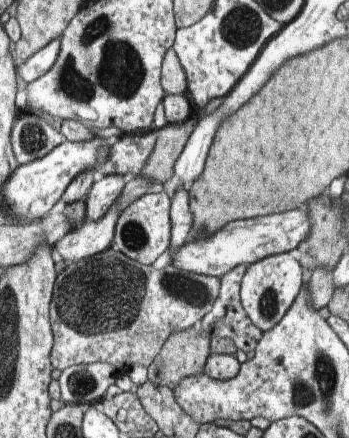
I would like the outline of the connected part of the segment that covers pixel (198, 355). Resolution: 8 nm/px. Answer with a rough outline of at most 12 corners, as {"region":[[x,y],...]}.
{"region":[[197,325],[176,333],[147,368],[173,391],[201,375],[211,337]]}

